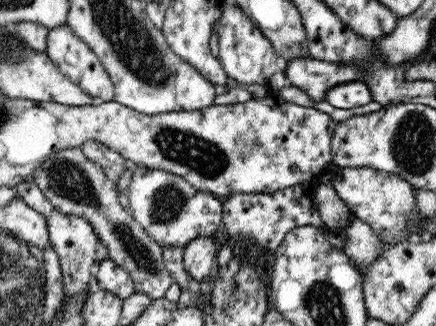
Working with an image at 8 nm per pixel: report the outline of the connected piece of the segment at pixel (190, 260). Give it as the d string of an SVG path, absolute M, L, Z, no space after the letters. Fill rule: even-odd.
M221 231L215 236L197 238L184 247L185 271L195 281L206 281L214 273L222 237Z

